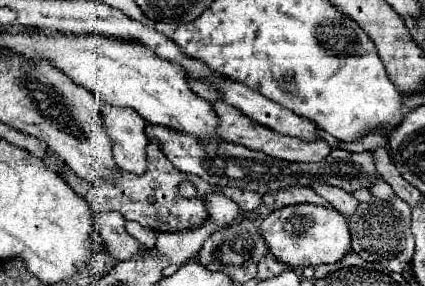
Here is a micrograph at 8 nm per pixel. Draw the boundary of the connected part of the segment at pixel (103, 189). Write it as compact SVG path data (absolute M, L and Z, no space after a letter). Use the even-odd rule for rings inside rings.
M150 141L150 145L146 147L146 155L148 155L148 173L138 177L138 175L132 175L132 173L126 173L122 171L120 173L120 181L118 185L104 185L104 183L96 183L96 185L88 185L88 181L76 177L60 159L56 157L46 157L46 165L50 169L54 169L56 173L62 173L62 177L72 185L72 189L84 197L94 209L104 209L104 211L120 211L122 216L127 221L138 221L140 225L144 227L150 227L158 233L166 233L166 231L180 231L180 229L192 229L196 225L202 225L202 221L208 219L208 211L206 211L206 205L202 201L202 195L208 193L208 191L220 191L224 195L228 195L232 201L236 201L242 209L258 209L260 203L262 203L262 197L258 193L252 193L252 191L244 191L244 189L236 189L236 187L212 187L208 185L206 181L202 181L200 177L196 175L188 175L188 173L180 173L162 153L160 145L156 141ZM182 181L190 181L196 185L198 189L198 195L200 197L194 197L194 199L186 199L178 193L178 185Z

